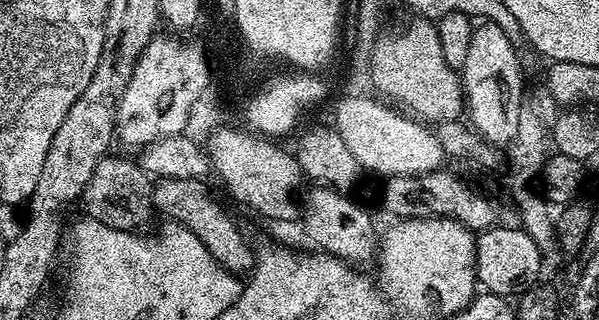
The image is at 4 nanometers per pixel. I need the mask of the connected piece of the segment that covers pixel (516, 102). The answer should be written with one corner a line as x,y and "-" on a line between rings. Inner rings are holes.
484,21
473,26
470,50
462,68
464,111
471,127
493,145
511,144
518,133
522,106
520,89
524,81
520,77
520,59
516,53
518,47
497,23

